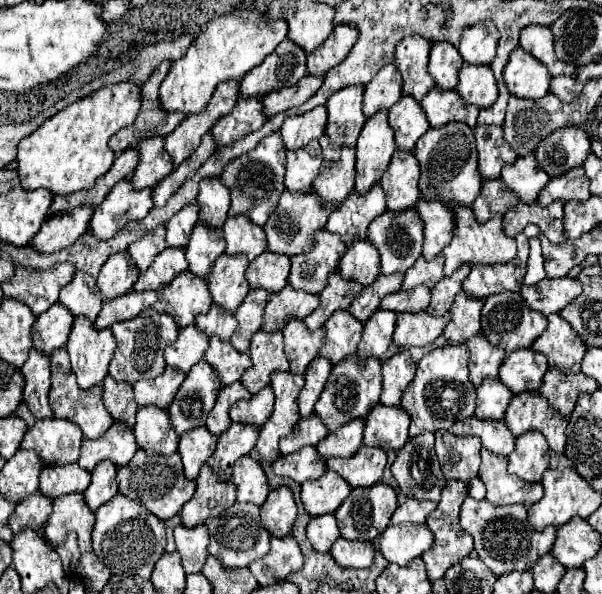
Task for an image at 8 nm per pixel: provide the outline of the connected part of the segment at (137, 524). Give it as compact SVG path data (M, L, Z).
M116 494L110 502L96 510L96 524L92 530L92 546L98 560L112 572L120 576L138 574L150 578L154 564L164 554L166 546L166 526L152 512L148 512L136 500L124 494Z

